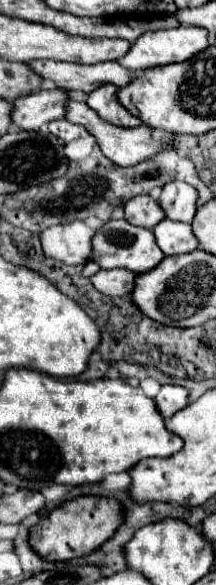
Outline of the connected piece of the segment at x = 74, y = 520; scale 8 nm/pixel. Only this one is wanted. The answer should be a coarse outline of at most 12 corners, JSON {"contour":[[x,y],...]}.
{"contour":[[76,497],[32,527],[48,561],[78,559],[124,521],[116,499]]}

